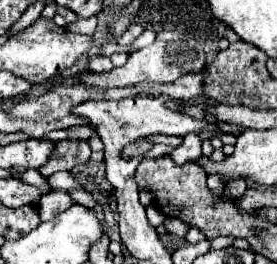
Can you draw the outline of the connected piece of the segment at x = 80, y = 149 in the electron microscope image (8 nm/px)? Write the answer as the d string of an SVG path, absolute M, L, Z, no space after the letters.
M65 139L59 143L59 149L55 149L55 157L51 157L51 161L47 161L47 165L43 165L43 169L39 169L39 173L43 177L49 177L51 173L57 173L57 171L69 171L75 165L87 163L91 153L93 151L87 141Z

